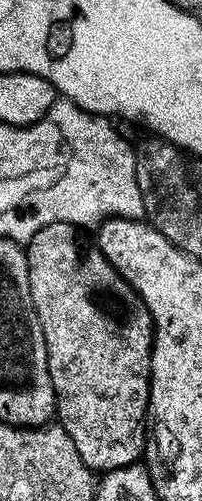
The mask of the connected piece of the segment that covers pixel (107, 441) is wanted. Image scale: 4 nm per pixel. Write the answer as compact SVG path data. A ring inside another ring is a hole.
M53 221L34 233L25 246L28 283L34 310L44 331L48 371L54 388L56 421L76 443L80 459L92 471L119 469L143 460L148 449L150 407L150 350L154 348L154 324L140 295L110 266L97 244L82 238L79 226ZM88 248L88 265L80 265L78 255Z

